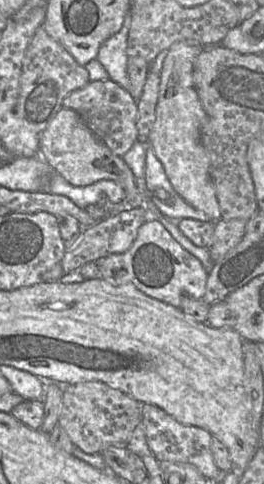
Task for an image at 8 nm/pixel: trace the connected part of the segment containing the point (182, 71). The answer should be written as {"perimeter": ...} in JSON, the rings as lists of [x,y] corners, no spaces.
{"perimeter":[[[175,42],[167,50],[160,71],[156,117],[147,140],[177,193],[188,204],[217,222],[222,220],[221,211],[210,175],[210,156],[201,142],[201,127],[206,112],[195,89],[193,78],[195,61],[203,48],[204,46],[200,44]]]}

